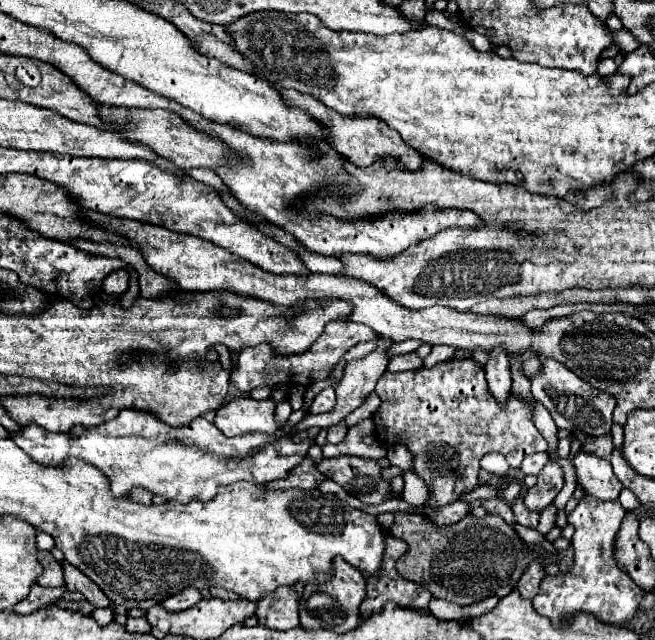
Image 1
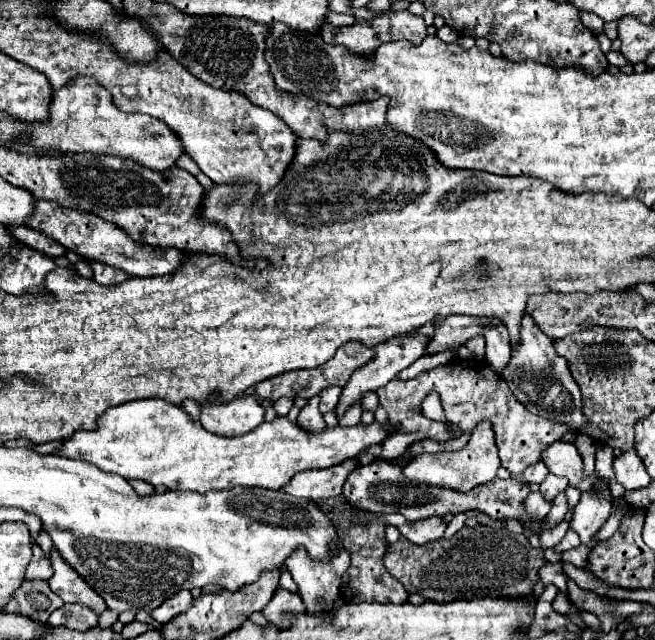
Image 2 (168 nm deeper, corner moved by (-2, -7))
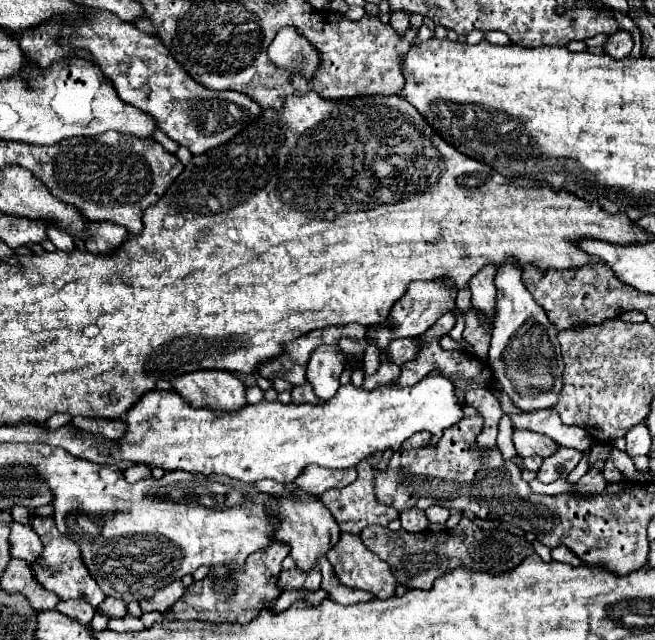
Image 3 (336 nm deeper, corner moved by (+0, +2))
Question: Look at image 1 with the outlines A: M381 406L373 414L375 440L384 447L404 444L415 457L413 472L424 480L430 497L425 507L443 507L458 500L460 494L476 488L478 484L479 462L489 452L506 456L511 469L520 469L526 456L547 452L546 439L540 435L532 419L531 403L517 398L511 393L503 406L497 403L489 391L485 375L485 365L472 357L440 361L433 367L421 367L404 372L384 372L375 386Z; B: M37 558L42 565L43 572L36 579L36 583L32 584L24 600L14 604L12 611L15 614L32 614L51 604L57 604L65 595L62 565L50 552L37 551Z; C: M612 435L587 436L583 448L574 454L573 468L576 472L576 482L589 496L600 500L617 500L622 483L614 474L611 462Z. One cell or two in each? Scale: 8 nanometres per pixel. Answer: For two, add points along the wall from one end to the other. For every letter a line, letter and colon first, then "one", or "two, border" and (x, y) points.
A: one
B: two, border (36, 583), (50, 586), (64, 587)
C: two, border (582, 449), (595, 455), (608, 460)

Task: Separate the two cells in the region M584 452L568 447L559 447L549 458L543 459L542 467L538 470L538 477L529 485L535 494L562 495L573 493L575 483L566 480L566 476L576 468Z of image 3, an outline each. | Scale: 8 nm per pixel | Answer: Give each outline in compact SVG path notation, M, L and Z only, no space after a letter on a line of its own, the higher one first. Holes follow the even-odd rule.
M559 447L549 458L543 459L542 467L538 470L537 480L551 483L560 478L566 478L576 468L583 453L580 450Z
M560 478L555 480L555 482L544 483L540 480L532 480L530 483L530 489L534 491L535 494L541 495L562 495L567 493L573 493L575 490L575 483L570 483L566 478Z

